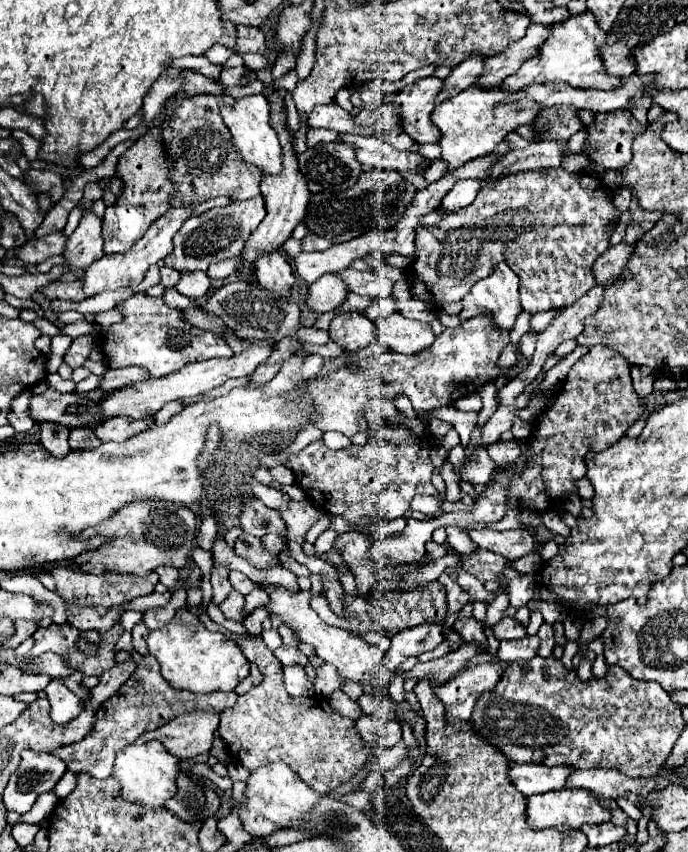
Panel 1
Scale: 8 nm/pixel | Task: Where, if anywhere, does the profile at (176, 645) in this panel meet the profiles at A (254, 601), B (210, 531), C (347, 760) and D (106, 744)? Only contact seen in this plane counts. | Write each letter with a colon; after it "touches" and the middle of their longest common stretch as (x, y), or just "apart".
A: apart
B: apart
C: touches (225, 635)
D: touches (182, 688)

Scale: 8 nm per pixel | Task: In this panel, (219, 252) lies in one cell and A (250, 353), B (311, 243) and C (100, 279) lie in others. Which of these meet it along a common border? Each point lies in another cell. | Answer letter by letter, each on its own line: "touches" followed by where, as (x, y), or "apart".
A: apart
B: apart
C: touches (175, 236)

